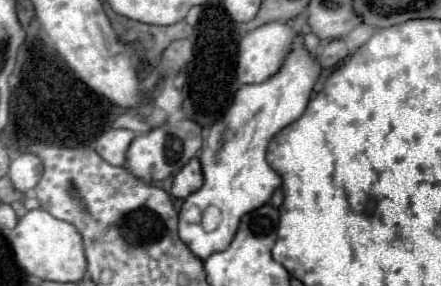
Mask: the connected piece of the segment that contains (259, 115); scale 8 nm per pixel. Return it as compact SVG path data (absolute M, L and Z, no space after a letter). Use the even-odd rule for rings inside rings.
M298 38L280 72L262 84L242 86L222 120L208 128L206 148L200 152L204 186L186 198L178 214L178 236L200 260L228 248L238 230L240 218L266 204L272 192L282 184L282 176L266 160L266 150L284 126L302 116L318 76L318 62L310 58ZM202 216L205 227L198 224Z

